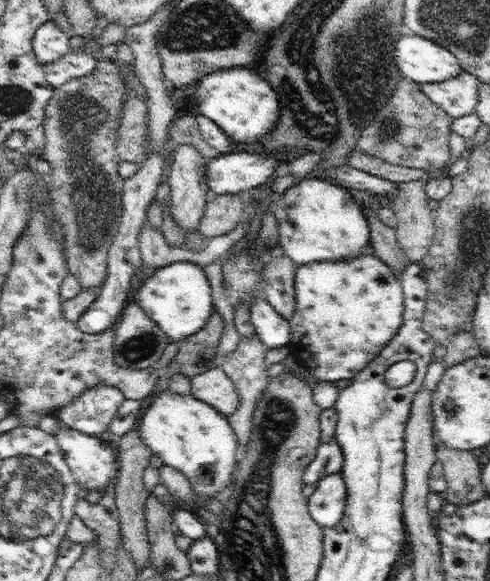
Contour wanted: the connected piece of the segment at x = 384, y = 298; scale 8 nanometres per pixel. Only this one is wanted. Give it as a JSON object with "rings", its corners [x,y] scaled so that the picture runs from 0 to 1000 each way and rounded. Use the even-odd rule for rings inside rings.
{"rings":[[[761,430],[739,432],[718,446],[641,449],[608,458],[602,470],[604,532],[590,551],[590,609],[608,630],[633,637],[649,654],[718,651],[763,620],[788,590],[812,573],[824,544],[824,503],[814,478]]]}

